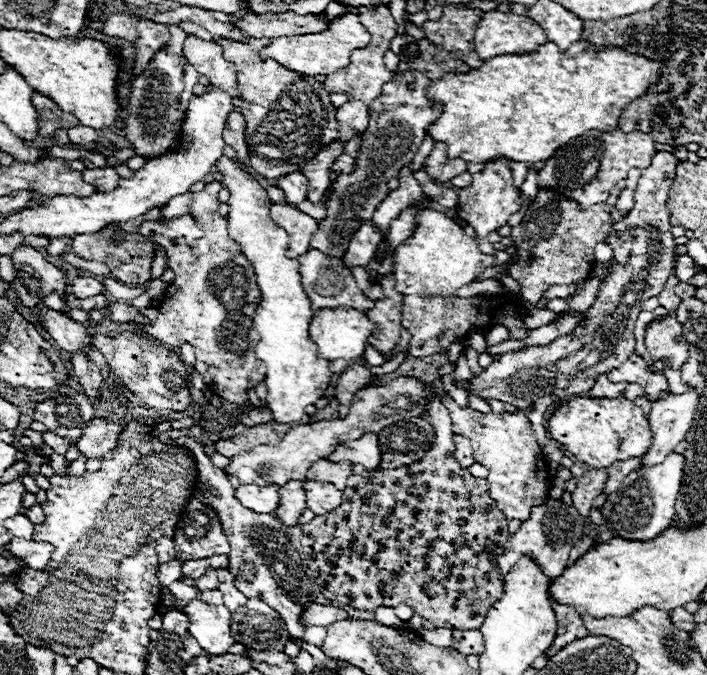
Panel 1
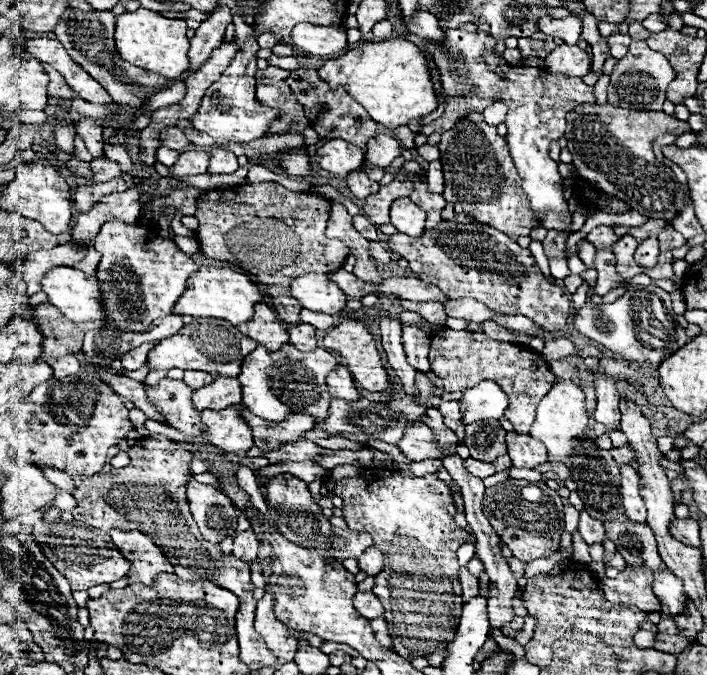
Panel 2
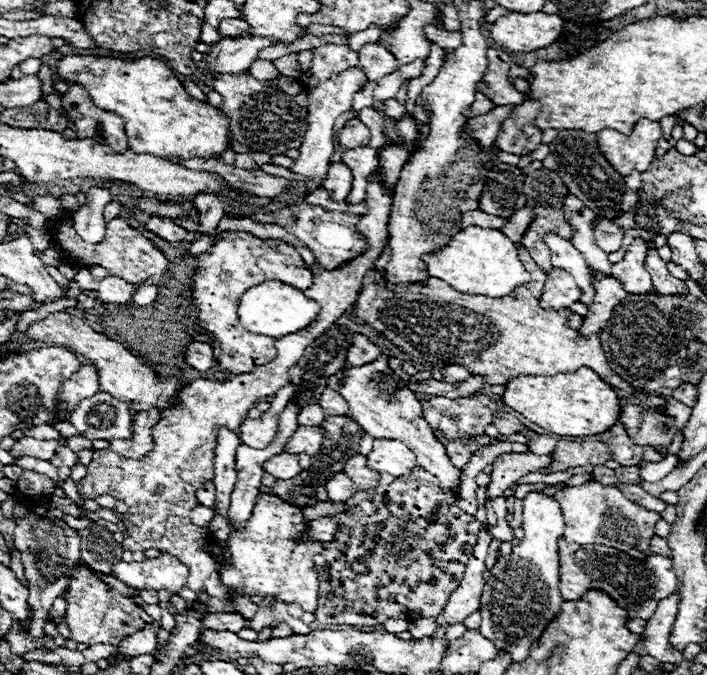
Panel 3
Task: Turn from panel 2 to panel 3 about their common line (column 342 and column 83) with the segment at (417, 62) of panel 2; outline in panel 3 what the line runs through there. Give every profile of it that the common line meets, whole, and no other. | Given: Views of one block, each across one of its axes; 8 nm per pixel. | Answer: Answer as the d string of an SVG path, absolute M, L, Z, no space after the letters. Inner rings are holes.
M74 54L58 60L56 72L68 84L84 86L98 108L116 112L124 120L128 148L132 152L146 152L172 160L194 156L214 158L228 148L228 118L208 102L190 98L176 74L160 60L148 56L120 60Z

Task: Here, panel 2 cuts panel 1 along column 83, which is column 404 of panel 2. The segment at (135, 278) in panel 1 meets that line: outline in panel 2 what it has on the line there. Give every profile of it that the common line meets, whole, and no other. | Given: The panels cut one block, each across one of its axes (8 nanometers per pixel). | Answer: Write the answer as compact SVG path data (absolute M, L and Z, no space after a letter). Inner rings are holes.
M468 216L442 220L434 230L428 230L418 238L398 232L390 236L388 250L408 260L412 272L416 272L420 280L438 286L454 300L474 298L494 312L528 316L548 332L566 326L570 314L568 294L560 286L548 282L534 262L530 250L520 248L514 240L508 240L508 236L496 232L496 228L468 220Z

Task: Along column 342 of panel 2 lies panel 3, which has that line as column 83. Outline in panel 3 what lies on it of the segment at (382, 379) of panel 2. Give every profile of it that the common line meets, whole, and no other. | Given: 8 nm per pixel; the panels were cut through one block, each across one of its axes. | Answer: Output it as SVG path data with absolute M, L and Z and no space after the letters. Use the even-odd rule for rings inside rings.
M54 312L46 316L44 320L38 320L28 326L26 336L34 342L46 342L46 344L58 344L68 348L70 352L84 358L82 362L92 362L98 370L98 384L100 392L112 394L116 400L126 402L132 412L148 410L148 408L168 408L174 404L178 394L178 378L158 380L156 374L146 366L140 364L138 358L128 352L120 342L106 338L104 334L94 332L82 318L76 318L68 312Z

